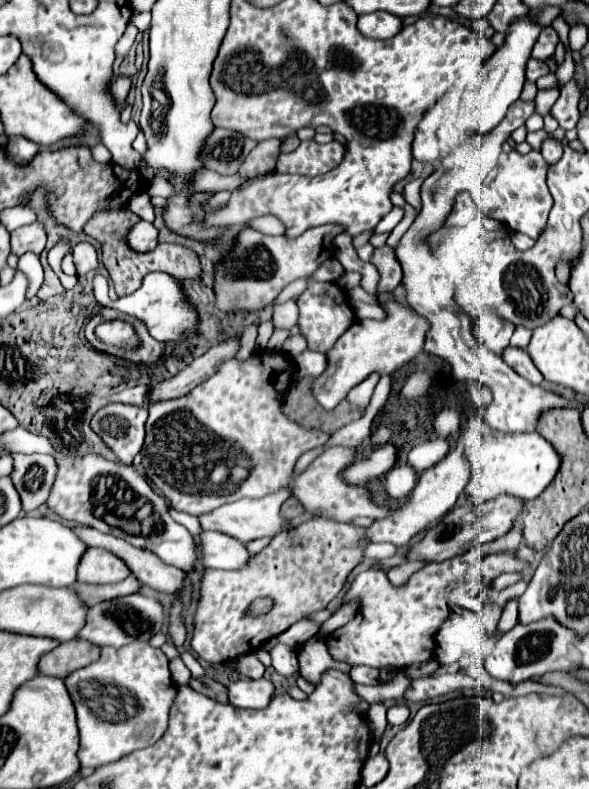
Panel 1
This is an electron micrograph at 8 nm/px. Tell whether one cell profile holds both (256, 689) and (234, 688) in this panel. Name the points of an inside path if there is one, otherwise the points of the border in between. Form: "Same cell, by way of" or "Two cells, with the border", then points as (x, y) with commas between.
Same cell, by way of (246, 694)

